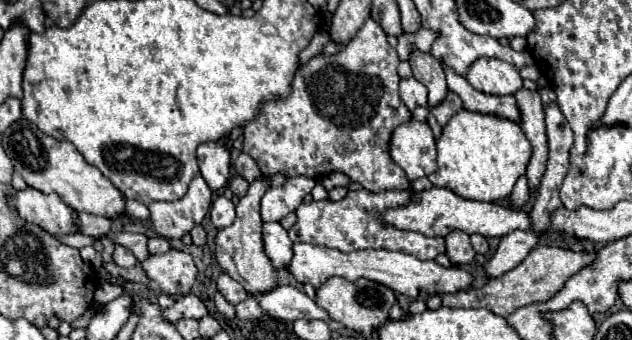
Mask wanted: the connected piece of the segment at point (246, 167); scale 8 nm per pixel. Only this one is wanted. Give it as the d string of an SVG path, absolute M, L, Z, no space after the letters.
M242 152L242 154L236 158L234 168L236 168L236 172L238 172L242 178L246 178L248 182L256 180L256 178L262 174L260 168L258 168L258 164L256 164L256 162L252 160L252 156L248 156L246 152Z

